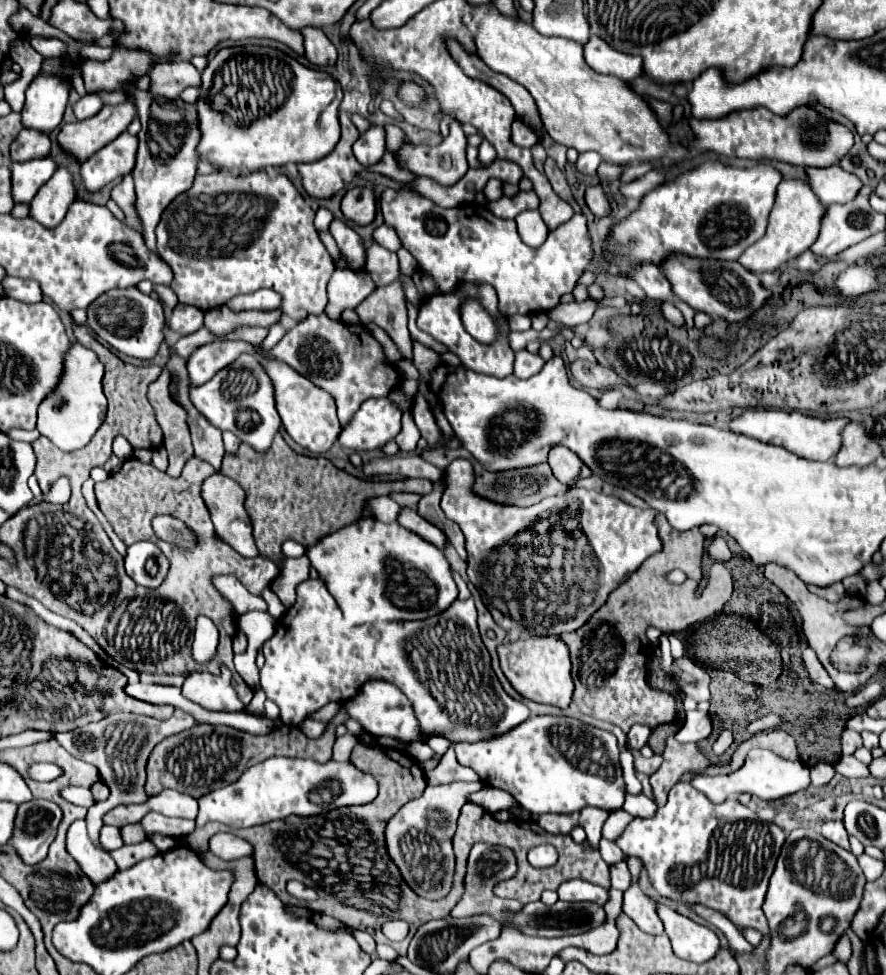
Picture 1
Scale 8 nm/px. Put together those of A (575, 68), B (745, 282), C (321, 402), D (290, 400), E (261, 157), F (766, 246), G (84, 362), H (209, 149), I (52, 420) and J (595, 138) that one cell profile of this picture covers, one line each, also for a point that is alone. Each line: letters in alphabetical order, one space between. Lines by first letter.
A J
B
C D
E H
F
G I

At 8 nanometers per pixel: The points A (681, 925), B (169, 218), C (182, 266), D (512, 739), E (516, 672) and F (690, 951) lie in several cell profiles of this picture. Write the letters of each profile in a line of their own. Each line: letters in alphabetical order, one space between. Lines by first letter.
A F
B C
D
E

